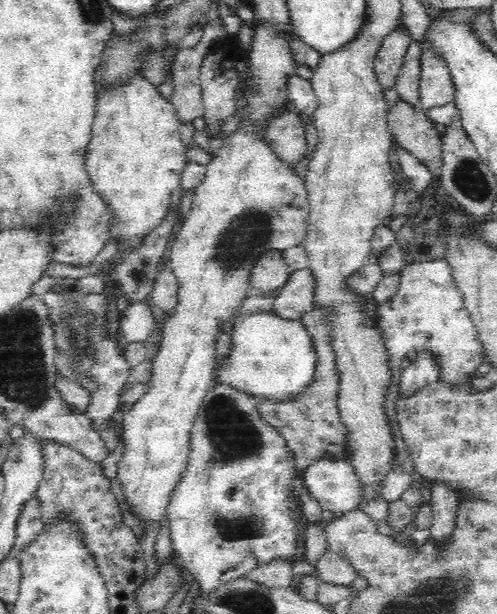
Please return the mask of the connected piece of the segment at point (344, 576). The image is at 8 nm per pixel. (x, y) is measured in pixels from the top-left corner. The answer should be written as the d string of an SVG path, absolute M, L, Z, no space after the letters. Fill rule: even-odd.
M327 549L312 566L314 569L312 574L317 575L320 583L330 582L348 586L358 578L349 562L345 561L338 552L332 550Z

